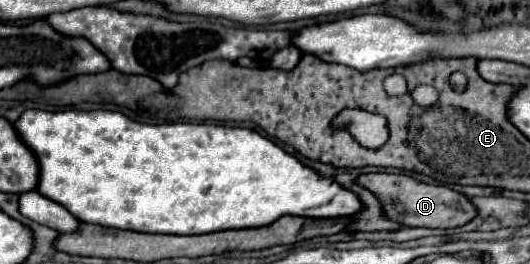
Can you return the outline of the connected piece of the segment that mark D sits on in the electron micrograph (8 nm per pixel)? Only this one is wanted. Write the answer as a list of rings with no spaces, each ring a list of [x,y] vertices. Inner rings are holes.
[[[369,173],[359,177],[359,185],[373,191],[385,205],[385,213],[389,219],[405,223],[409,227],[461,227],[477,217],[477,207],[471,199],[459,191],[441,185],[427,185],[407,175],[389,175],[389,173]]]

